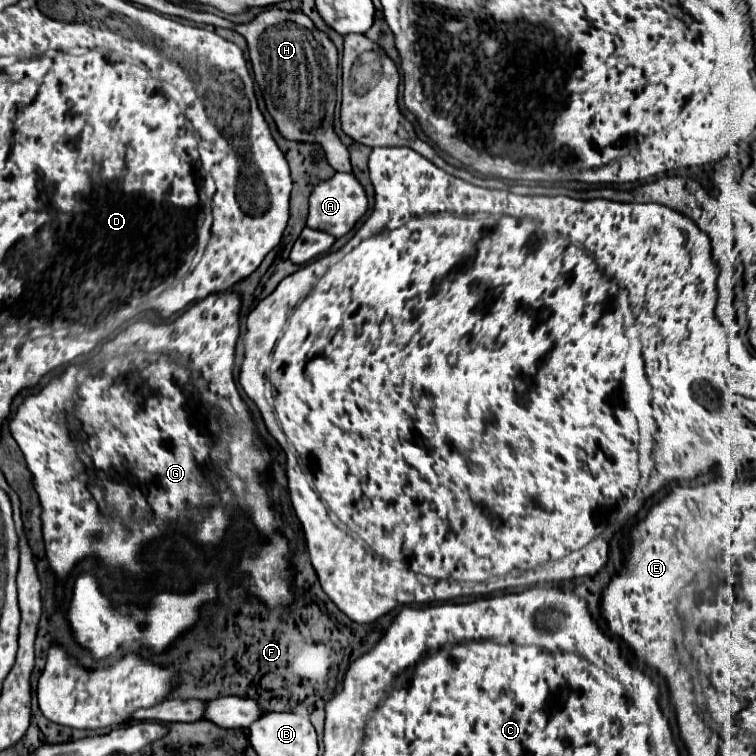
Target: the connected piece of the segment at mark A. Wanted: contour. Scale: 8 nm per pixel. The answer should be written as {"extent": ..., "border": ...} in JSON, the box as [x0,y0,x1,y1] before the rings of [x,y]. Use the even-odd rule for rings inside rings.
{"extent":[308,174,368,238],"border":[[[334,174],[330,180],[324,180],[318,186],[314,186],[310,194],[308,226],[340,238],[352,230],[352,226],[364,216],[366,208],[368,208],[368,200],[360,182],[352,174]]]}

